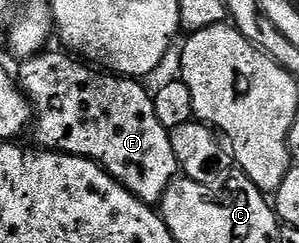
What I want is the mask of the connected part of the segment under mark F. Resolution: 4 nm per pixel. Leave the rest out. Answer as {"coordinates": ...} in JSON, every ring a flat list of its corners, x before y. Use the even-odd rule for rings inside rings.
{"coordinates":[[42,51,34,57,24,60,17,69,17,81,24,93,27,95,28,101,33,106,33,133,35,129,36,146,42,147,47,151,58,151,68,153,74,157,87,157,90,161,95,161,100,165,107,174,110,175,117,183,121,183,138,201,144,201,146,205,152,207,158,206,166,195,171,182,176,180,179,173,179,164,173,155,173,143,171,142,171,134,168,129,161,123,161,119,157,119,157,111,155,110,155,98,150,92,146,93,142,89,138,80,130,77,121,77,112,75,107,71,100,71,98,68,92,67,90,64,84,63,82,60,76,59,70,52,58,51,59,53,49,53,50,51]]}

